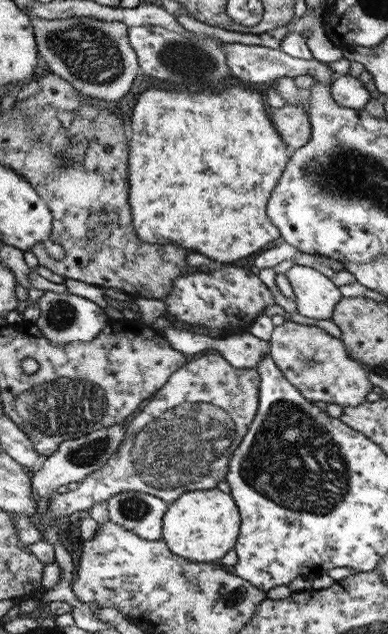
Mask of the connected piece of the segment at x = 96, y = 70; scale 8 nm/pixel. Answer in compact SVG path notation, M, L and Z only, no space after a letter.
M31 17L29 22L39 55L47 69L70 83L73 89L90 98L117 102L138 75L135 52L127 38L129 28L119 22L105 22L89 17L45 20Z

